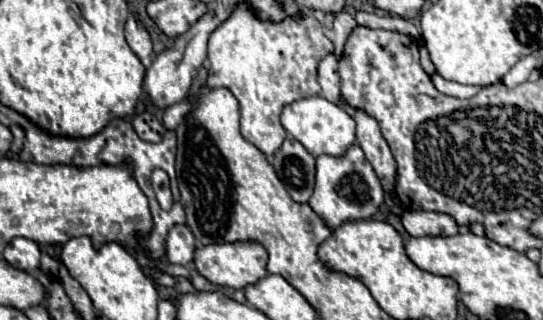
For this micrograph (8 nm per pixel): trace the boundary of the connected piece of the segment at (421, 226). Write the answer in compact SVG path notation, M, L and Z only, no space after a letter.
M404 211L402 225L412 237L422 237L422 235L436 237L436 235L458 233L456 221L450 215L436 213L436 211Z

